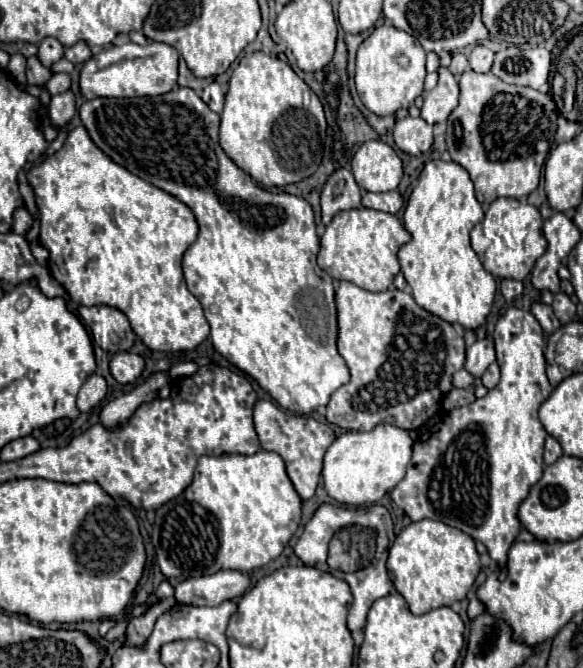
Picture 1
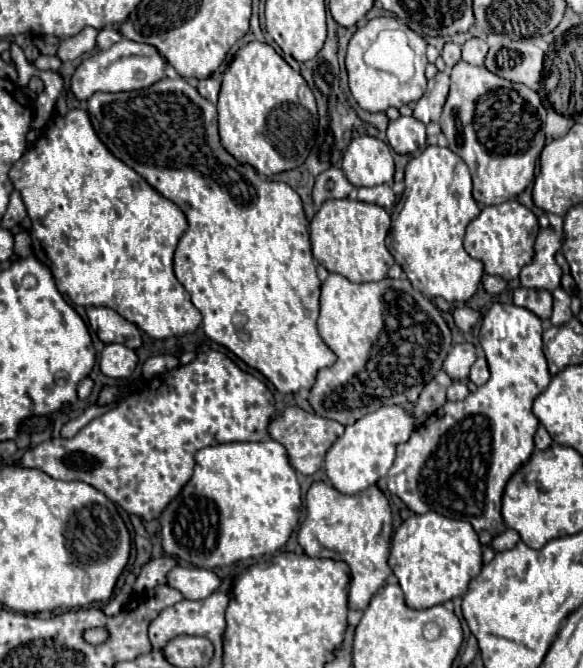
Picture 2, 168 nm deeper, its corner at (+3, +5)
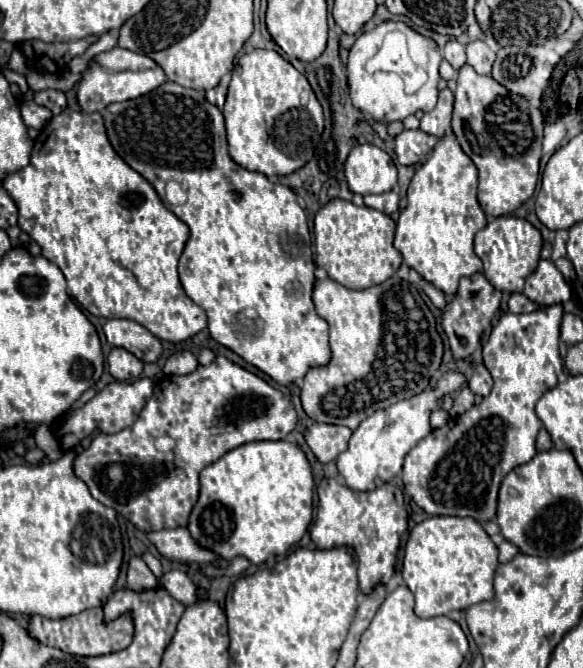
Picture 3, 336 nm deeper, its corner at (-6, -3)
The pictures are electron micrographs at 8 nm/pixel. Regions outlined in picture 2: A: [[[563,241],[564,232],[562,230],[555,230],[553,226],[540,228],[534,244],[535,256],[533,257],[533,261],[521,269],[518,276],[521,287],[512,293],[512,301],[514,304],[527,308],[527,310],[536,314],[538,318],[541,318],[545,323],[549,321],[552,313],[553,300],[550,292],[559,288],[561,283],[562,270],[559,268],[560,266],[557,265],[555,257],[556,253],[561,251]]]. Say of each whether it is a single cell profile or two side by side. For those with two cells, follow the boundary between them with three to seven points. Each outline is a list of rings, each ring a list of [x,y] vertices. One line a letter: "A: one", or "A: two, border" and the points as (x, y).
A: two, border (521, 287), (545, 289), (549, 293)

